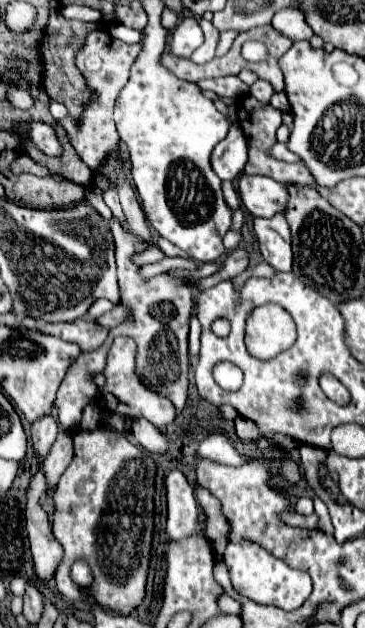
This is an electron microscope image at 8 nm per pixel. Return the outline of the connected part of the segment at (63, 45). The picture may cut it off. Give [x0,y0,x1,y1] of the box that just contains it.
[42,17,104,121]

